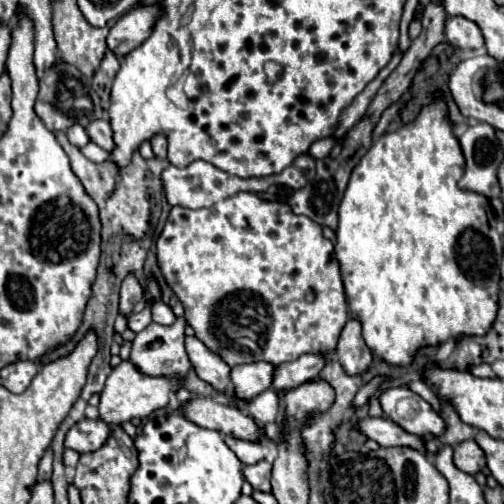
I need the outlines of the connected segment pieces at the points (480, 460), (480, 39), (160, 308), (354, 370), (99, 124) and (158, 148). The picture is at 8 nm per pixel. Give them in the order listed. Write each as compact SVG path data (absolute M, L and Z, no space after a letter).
M466 440L454 448L454 464L466 474L476 474L486 466L486 456L474 440Z
M462 16L448 18L444 32L446 32L446 38L452 46L470 48L470 50L476 50L476 48L484 46L484 36L482 36L480 28L474 22L464 20Z
M156 300L152 306L152 320L158 324L164 324L164 326L170 326L176 320L176 316L168 304L164 304L162 300Z
M350 318L342 328L336 350L346 374L362 374L372 362L372 350L366 346L362 338L362 324L356 318Z
M94 120L92 124L88 124L88 136L92 142L96 142L98 146L102 146L106 152L112 152L116 148L114 144L114 130L110 126L108 120Z
M156 134L152 140L150 140L150 144L152 144L152 148L154 148L154 154L156 154L156 158L160 158L160 160L166 160L166 136L164 134Z

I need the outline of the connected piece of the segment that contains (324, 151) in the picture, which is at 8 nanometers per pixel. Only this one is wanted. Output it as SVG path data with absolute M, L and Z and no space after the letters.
M344 136L336 140L334 137L327 137L316 140L309 148L308 154L314 159L322 159L329 155L336 142L342 142Z

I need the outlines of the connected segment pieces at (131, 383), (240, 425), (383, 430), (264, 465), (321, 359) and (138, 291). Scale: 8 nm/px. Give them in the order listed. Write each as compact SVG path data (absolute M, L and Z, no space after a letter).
M130 360L120 362L106 380L104 392L100 394L100 418L108 424L122 424L132 418L146 420L154 410L166 408L170 402L170 394L184 388L184 376L146 376L138 370Z
M200 398L196 400L196 404L188 404L188 408L184 408L184 416L188 416L202 428L222 432L224 436L250 442L258 442L264 438L260 426L256 424L256 420L252 420L252 416L238 410L236 406L216 404L210 398Z
M370 416L362 418L356 424L356 430L362 432L366 438L376 440L380 446L410 446L424 452L416 436L408 436L408 432L400 432L400 428L396 428L396 424L392 424L392 420L388 418L370 418Z
M260 460L258 464L244 466L244 476L252 484L252 488L270 492L270 476L272 476L272 464L266 460Z
M318 352L318 354L304 354L298 360L292 360L288 364L280 364L276 368L276 384L272 384L272 388L276 388L276 392L296 388L316 378L326 366L326 362L328 362L326 354Z
M130 272L124 280L122 280L122 290L120 290L120 312L130 316L132 312L132 306L136 302L142 300L142 294L144 294L144 288L140 284L140 278L136 272Z

